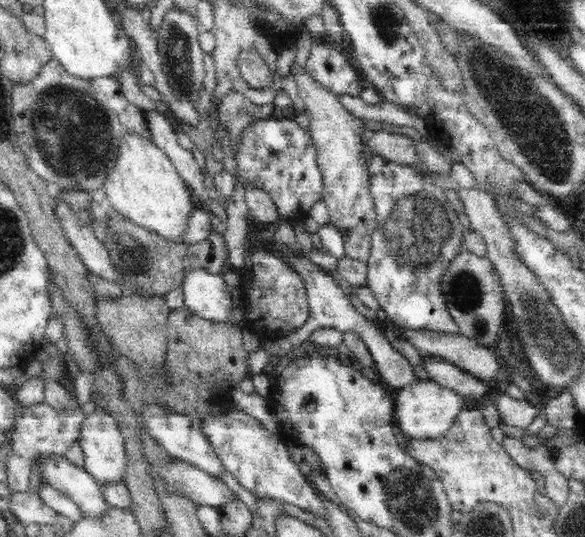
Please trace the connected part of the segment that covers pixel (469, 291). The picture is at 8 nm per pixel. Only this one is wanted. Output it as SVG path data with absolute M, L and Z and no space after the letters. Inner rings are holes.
M460 245L458 253L452 255L448 265L438 275L438 290L442 295L443 305L450 318L460 326L462 334L472 339L477 345L492 348L500 334L500 327L503 324L503 286L492 270L490 264L482 258L470 253L463 245Z

